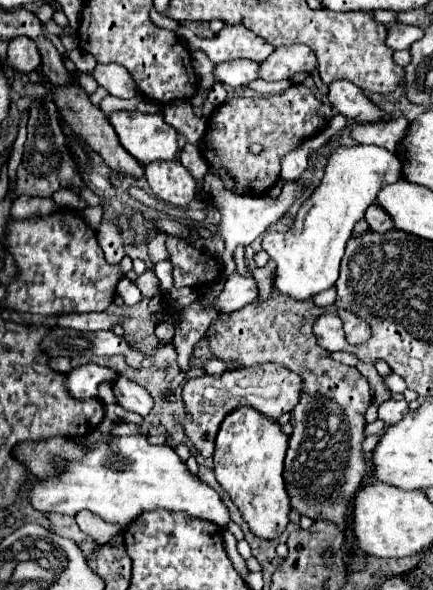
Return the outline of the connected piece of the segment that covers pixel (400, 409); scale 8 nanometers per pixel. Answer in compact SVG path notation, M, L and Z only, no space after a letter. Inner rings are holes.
M388 400L388 402L380 404L380 408L378 408L378 418L380 418L382 422L386 422L386 424L396 424L396 422L400 422L406 414L408 414L408 404L406 404L406 400L400 400L400 402Z

